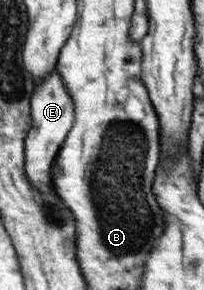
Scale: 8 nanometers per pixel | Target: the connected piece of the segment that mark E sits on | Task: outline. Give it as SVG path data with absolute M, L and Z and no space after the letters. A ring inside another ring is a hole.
M58 65L56 69L44 81L35 83L34 92L31 99L31 115L32 126L27 132L26 142L24 149L27 151L27 163L24 165L24 169L27 171L28 180L33 183L33 186L37 187L40 192L51 191L51 177L49 177L49 169L51 169L51 163L55 161L55 155L57 151L64 145L65 137L68 137L69 129L72 129L73 123L73 100L71 94L68 92L67 85L64 84L63 77L58 72Z

